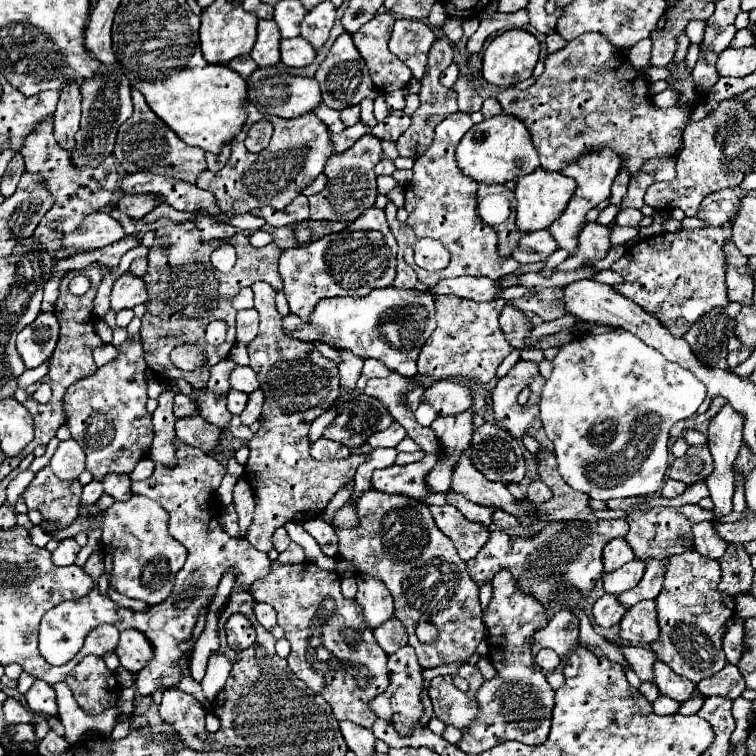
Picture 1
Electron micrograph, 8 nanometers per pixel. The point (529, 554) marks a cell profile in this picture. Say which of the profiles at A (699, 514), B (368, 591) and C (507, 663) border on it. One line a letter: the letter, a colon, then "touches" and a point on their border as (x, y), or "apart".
A: touches (628, 529)
B: apart
C: touches (518, 587)

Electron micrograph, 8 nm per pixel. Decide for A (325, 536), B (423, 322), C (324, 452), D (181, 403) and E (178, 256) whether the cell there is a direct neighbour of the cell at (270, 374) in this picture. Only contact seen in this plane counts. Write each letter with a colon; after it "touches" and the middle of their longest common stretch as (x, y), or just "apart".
A: touches (310, 518)
B: touches (291, 335)
C: touches (324, 460)
D: apart
E: touches (265, 282)

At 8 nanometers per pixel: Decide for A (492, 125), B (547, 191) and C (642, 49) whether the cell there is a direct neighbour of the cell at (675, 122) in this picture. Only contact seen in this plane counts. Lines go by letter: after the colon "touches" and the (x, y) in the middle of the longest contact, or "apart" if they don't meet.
A: touches (529, 133)
B: touches (549, 169)
C: touches (633, 65)

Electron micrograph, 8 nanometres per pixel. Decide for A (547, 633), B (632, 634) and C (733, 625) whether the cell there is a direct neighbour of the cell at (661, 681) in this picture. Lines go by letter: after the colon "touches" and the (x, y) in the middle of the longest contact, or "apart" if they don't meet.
A: apart
B: apart
C: apart

